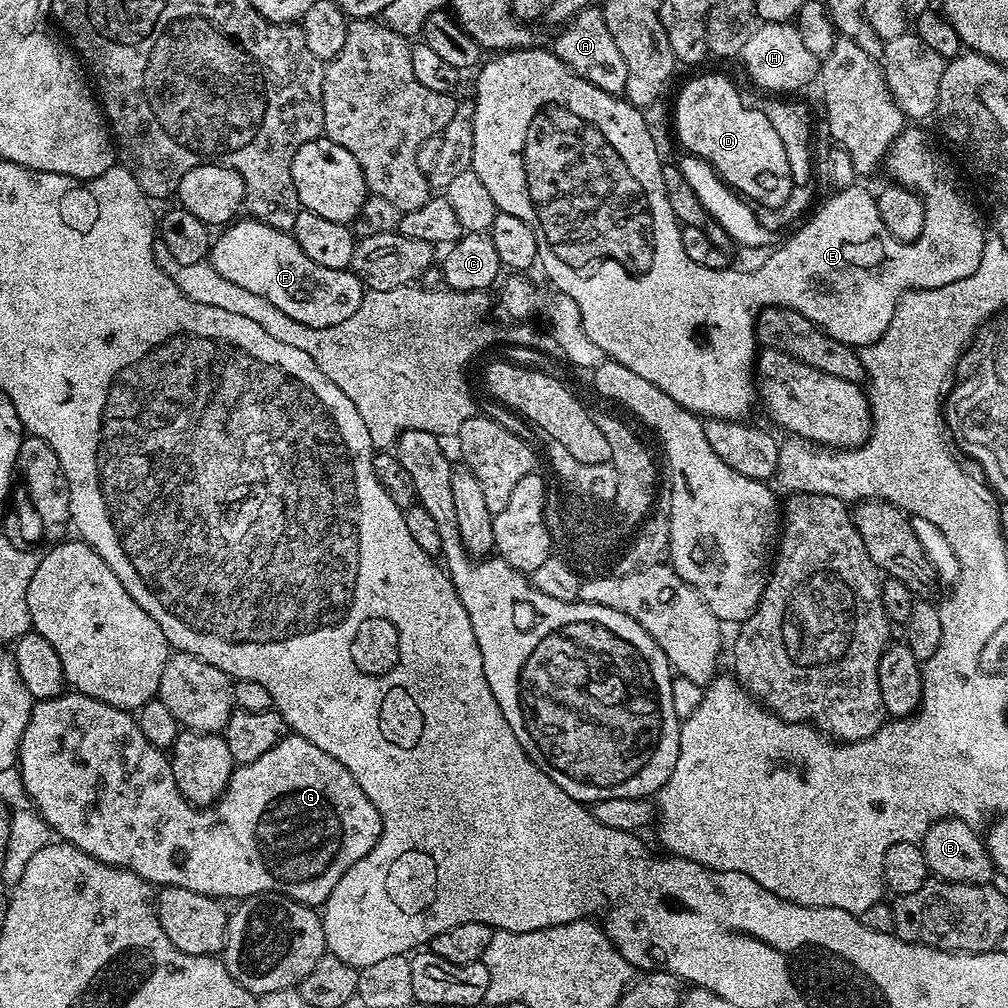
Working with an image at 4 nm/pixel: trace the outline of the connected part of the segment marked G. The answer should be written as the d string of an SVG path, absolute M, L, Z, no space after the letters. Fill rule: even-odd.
M75 690L65 691L59 696L49 700L37 700L33 703L30 722L26 722L26 730L22 734L20 743L20 754L18 757L18 769L21 781L25 784L26 794L32 799L32 807L45 820L53 833L61 841L78 846L86 854L98 858L98 862L108 864L111 868L125 868L153 886L178 886L186 890L194 890L203 896L263 896L275 894L277 896L289 896L300 904L309 906L323 906L330 898L334 886L338 886L338 878L354 866L378 842L380 837L380 815L374 810L374 802L362 794L362 786L354 782L354 774L338 762L338 758L330 758L326 750L318 750L314 742L306 742L306 738L295 734L284 737L274 750L266 750L262 758L254 758L254 762L239 765L233 771L230 782L219 800L211 806L197 806L188 801L178 790L178 786L172 777L172 761L166 755L165 749L156 748L142 735L135 715L127 708L110 706L106 702L98 702L98 698L90 698L86 694Z

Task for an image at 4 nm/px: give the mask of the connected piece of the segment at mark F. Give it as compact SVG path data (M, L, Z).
M240 218L227 225L221 236L215 237L210 253L210 262L222 278L262 294L266 302L274 302L282 314L294 318L294 322L308 328L329 328L346 322L358 310L366 291L355 272L339 268L330 270L318 266L306 254L291 232L274 230L251 218Z

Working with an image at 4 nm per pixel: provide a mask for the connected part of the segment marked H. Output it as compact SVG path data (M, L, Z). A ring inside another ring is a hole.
M770 22L761 23L750 34L742 53L744 68L748 76L760 88L765 88L768 94L796 94L799 88L815 81L820 75L821 61L810 54L810 49L802 43L795 23Z

